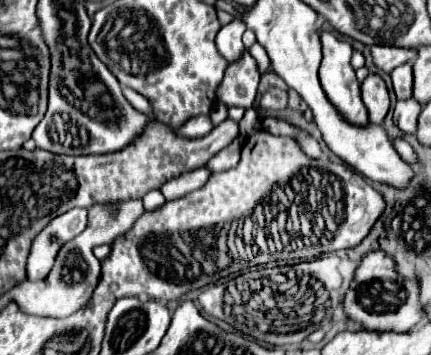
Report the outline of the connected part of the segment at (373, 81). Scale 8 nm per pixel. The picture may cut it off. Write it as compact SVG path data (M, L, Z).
M369 74L365 78L365 82L361 84L361 92L363 92L363 102L369 110L369 120L373 124L379 124L385 114L389 112L389 90L383 82L381 76L377 74Z

